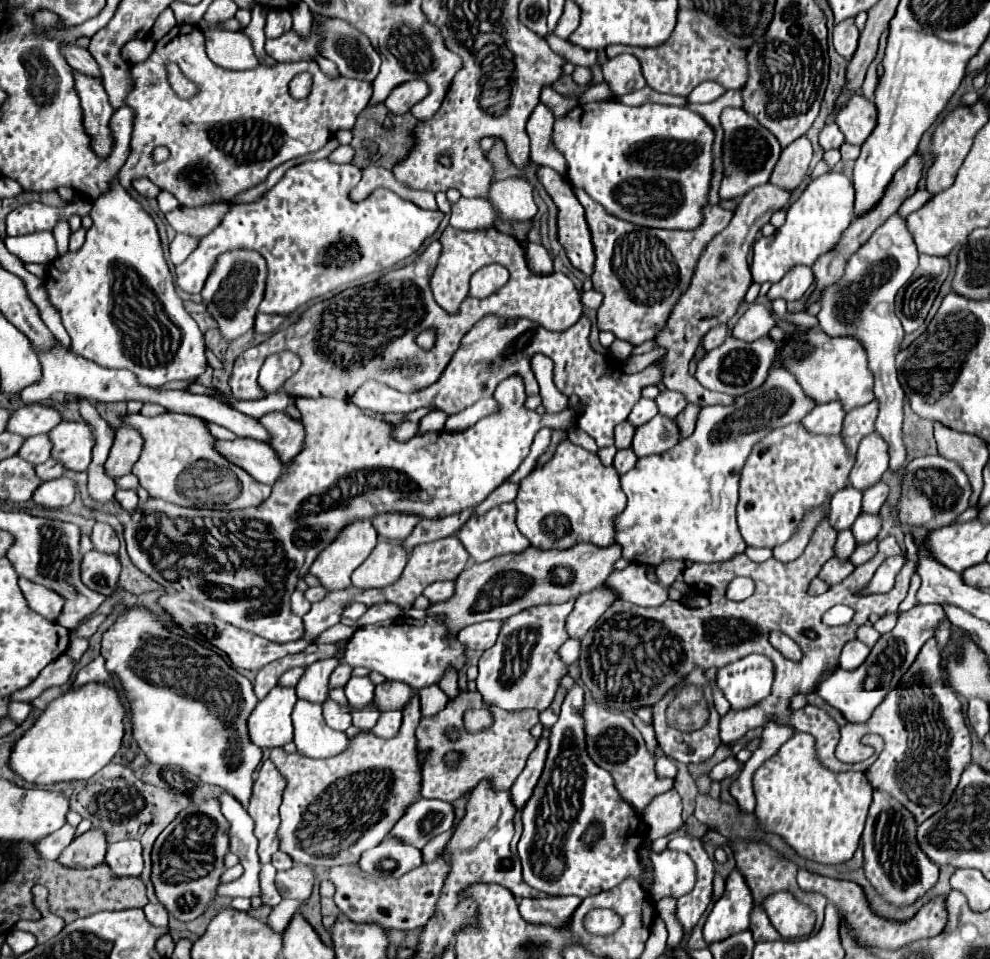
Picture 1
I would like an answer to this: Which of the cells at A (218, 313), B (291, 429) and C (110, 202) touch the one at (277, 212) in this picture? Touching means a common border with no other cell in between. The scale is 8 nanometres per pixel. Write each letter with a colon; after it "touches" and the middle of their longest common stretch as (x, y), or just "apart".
A: touches (242, 247)
B: apart
C: touches (175, 283)

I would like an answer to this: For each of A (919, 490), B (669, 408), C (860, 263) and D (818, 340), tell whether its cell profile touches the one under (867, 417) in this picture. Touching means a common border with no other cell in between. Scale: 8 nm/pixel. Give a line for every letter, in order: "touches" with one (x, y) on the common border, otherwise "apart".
A: apart
B: apart
C: touches (877, 414)
D: touches (861, 405)

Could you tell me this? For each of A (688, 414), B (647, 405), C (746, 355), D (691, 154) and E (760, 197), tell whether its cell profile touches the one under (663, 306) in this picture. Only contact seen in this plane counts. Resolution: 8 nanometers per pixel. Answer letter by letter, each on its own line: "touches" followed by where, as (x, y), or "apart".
A: apart
B: apart
C: apart
D: touches (639, 224)
E: touches (692, 273)

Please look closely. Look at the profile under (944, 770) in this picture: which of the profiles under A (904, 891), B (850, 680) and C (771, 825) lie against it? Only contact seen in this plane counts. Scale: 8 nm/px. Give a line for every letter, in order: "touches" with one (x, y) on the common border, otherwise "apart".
A: touches (899, 803)
B: touches (894, 687)
C: touches (868, 780)

